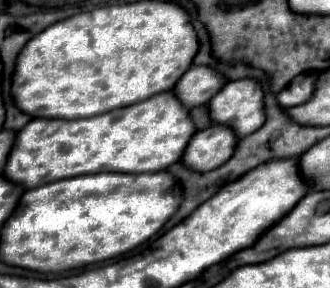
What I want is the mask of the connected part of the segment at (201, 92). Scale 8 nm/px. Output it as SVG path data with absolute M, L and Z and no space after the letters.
M208 65L190 67L174 87L182 101L188 101L190 109L208 103L222 87L226 85L226 77Z

